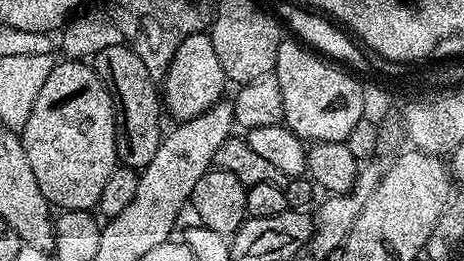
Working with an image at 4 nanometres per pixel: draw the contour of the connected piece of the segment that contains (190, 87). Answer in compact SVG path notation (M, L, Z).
M211 33L186 36L186 40L178 44L174 60L170 60L170 68L162 80L162 102L167 113L169 110L176 120L193 118L225 97L224 86L226 79L218 55L214 52Z

